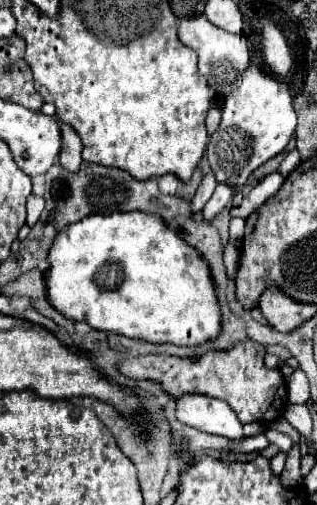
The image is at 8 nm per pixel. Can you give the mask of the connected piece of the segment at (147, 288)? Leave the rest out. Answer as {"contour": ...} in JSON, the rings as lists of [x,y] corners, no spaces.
{"contour":[[[123,212],[87,216],[57,234],[49,252],[49,262],[47,298],[51,306],[69,320],[87,322],[95,330],[155,344],[169,342],[175,346],[201,346],[221,336],[221,306],[207,260],[155,214]]]}

